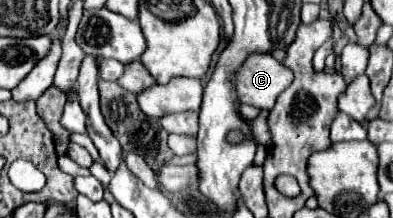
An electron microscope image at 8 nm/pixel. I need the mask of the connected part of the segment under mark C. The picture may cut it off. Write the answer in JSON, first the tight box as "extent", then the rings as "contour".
{"extent":[237,55,291,111],"contour":[[[251,55],[237,75],[237,93],[241,103],[269,111],[291,81],[291,69],[273,59],[273,55]]]}

